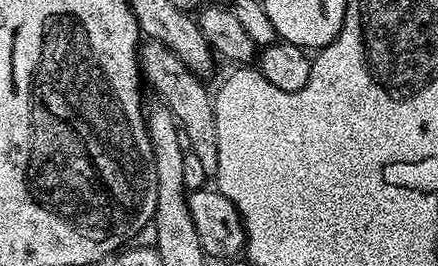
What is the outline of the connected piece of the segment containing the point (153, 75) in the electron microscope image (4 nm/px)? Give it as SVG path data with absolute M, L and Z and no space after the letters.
M152 39L146 40L139 50L141 67L144 78L153 84L153 89L161 93L160 100L173 113L178 126L183 127L183 137L187 142L188 152L197 156L199 163L203 163L206 175L217 172L219 163L219 135L215 127L215 111L211 100L211 93L205 90L205 85L200 76L189 72L189 68L163 43Z

